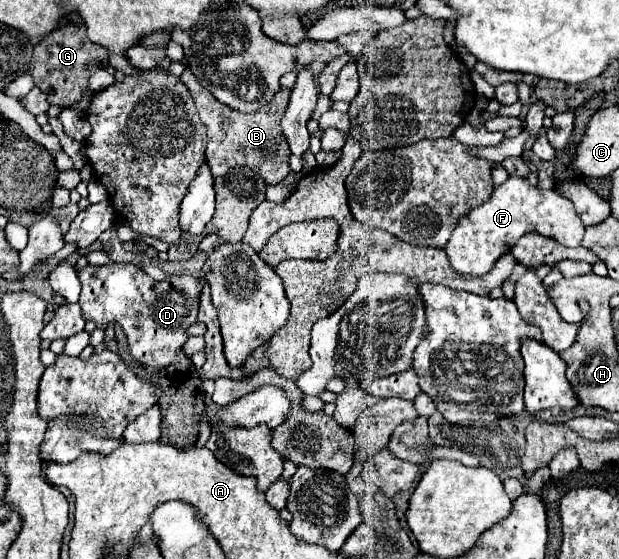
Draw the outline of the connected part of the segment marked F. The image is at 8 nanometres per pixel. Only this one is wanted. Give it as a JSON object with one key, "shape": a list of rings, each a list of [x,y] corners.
{"shape":[[[513,175],[493,191],[491,199],[485,205],[471,209],[471,213],[467,213],[467,217],[459,221],[445,251],[457,273],[483,275],[495,265],[501,255],[509,253],[515,241],[525,233],[539,233],[551,237],[565,247],[581,247],[583,231],[585,225],[575,213],[571,201],[567,201],[555,189],[537,189],[531,187],[529,181]]]}

